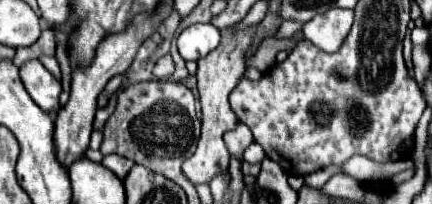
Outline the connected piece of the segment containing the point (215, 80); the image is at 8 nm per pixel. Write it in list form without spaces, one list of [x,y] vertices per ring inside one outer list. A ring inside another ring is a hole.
[[[250,25],[242,31],[234,31],[232,27],[226,27],[220,31],[222,41],[220,45],[210,51],[204,59],[198,61],[198,93],[200,93],[200,105],[202,105],[202,135],[198,141],[196,153],[184,161],[184,173],[192,183],[210,183],[216,175],[226,173],[230,163],[230,153],[224,145],[224,133],[234,129],[238,125],[236,113],[230,109],[228,95],[238,85],[238,81],[244,77],[246,71],[246,51],[254,41],[258,25]]]

